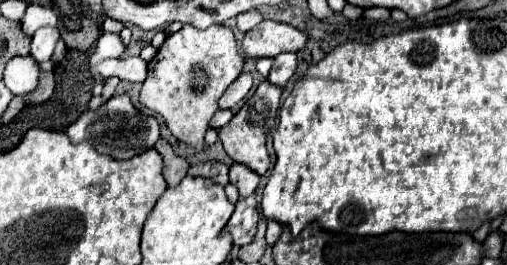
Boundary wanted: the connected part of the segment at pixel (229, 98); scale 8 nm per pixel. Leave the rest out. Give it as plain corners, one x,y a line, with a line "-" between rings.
242,72
240,78
220,98
220,108
234,108
238,102
244,100
244,96
250,92
250,88
252,88
252,76

